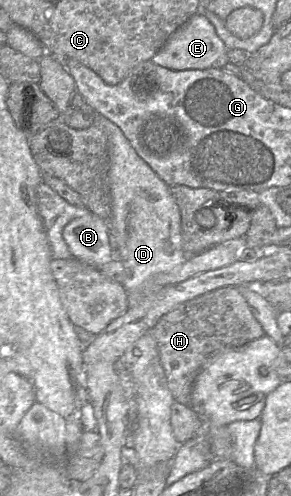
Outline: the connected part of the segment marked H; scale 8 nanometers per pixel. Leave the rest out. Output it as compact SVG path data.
M233 286L206 292L180 304L163 315L149 332L157 343L174 401L187 405L190 405L194 381L211 354L244 346L265 335L238 287Z

